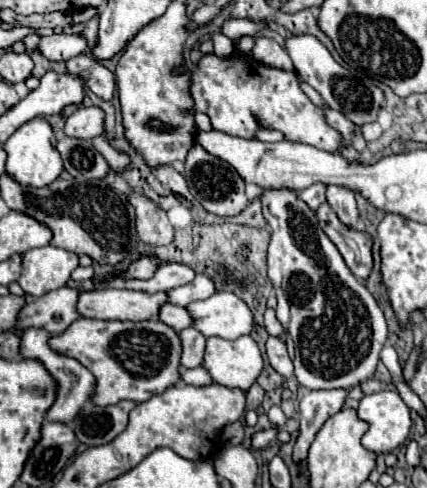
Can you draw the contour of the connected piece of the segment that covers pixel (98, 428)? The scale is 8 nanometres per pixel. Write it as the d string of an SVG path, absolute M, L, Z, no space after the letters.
M119 401L107 407L85 403L79 415L69 425L79 443L87 447L105 445L127 427L127 415L133 407L133 401Z

